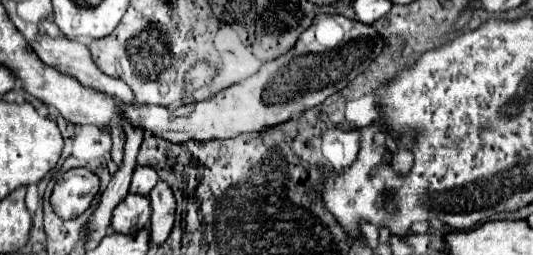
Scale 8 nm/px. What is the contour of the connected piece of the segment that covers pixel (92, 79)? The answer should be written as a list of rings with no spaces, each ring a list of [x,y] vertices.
[[[39,35],[39,37],[31,43],[31,47],[33,47],[33,51],[37,53],[37,57],[39,57],[45,65],[49,65],[49,67],[53,67],[53,69],[57,69],[57,71],[61,71],[61,73],[67,73],[67,75],[75,77],[81,85],[89,85],[89,87],[93,87],[93,89],[97,89],[97,91],[115,95],[115,97],[121,99],[121,101],[135,101],[131,89],[129,89],[121,79],[113,79],[113,77],[109,77],[109,75],[105,75],[105,73],[101,73],[101,71],[97,69],[97,65],[93,63],[91,55],[89,55],[87,45],[83,45],[83,43],[75,41],[75,39],[67,39],[67,37],[63,37],[63,35],[59,35],[59,37]]]

